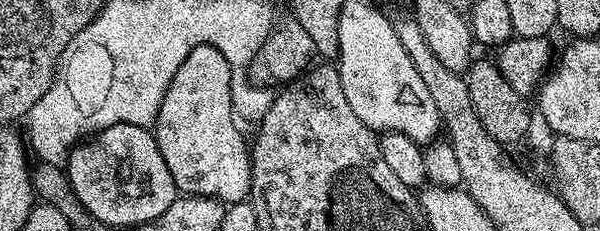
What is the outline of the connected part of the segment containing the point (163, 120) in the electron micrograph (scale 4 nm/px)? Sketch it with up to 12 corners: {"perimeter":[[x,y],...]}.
{"perimeter":[[193,48],[153,133],[187,196],[242,202],[249,142],[230,66]]}

